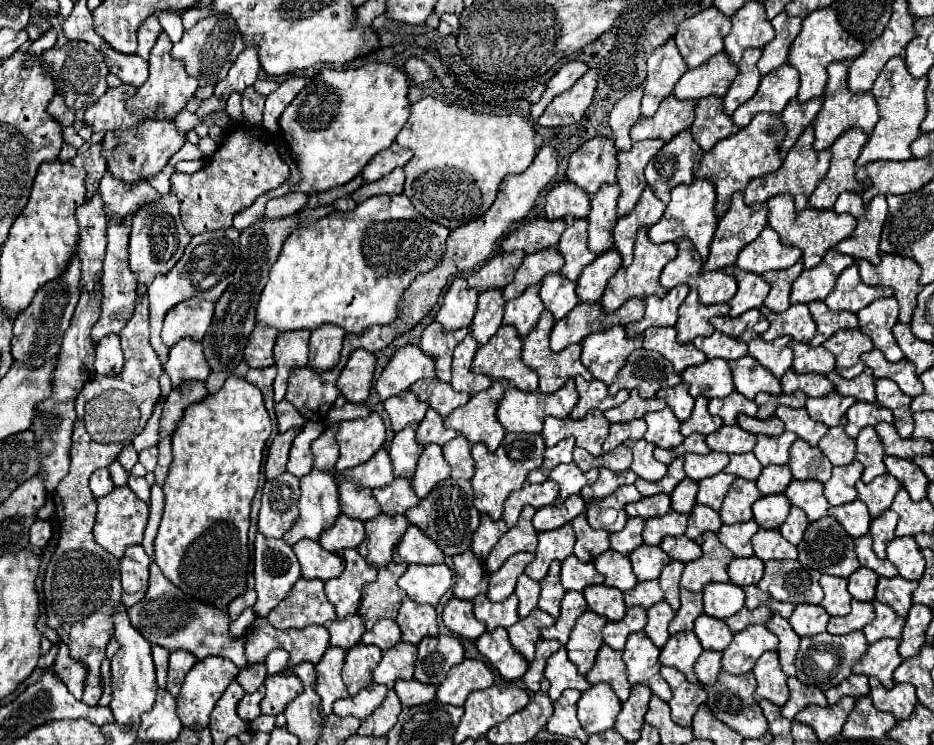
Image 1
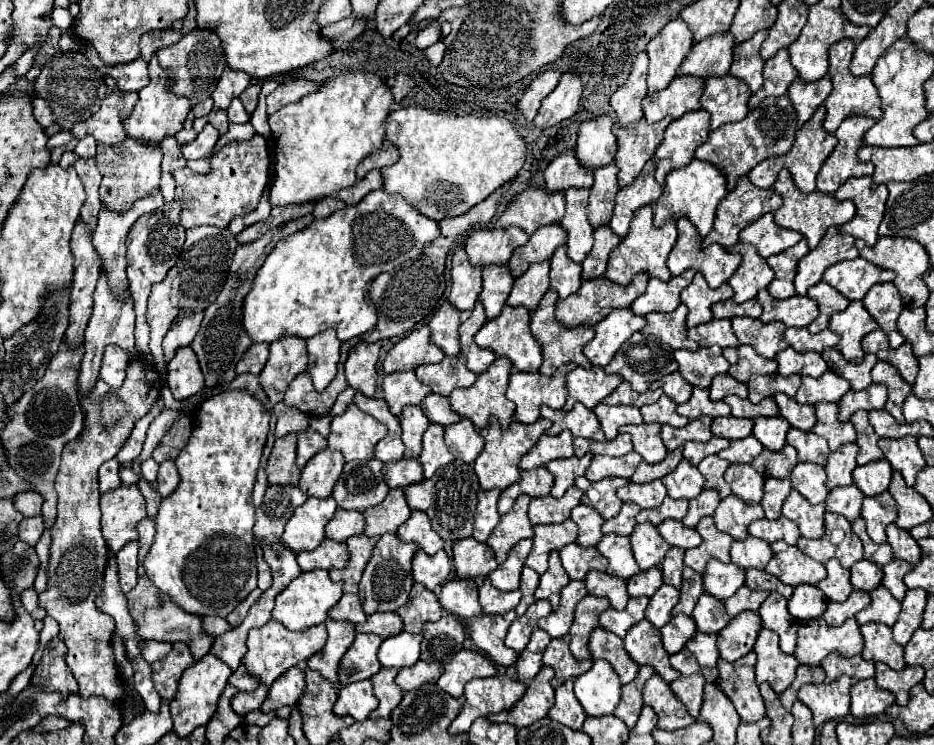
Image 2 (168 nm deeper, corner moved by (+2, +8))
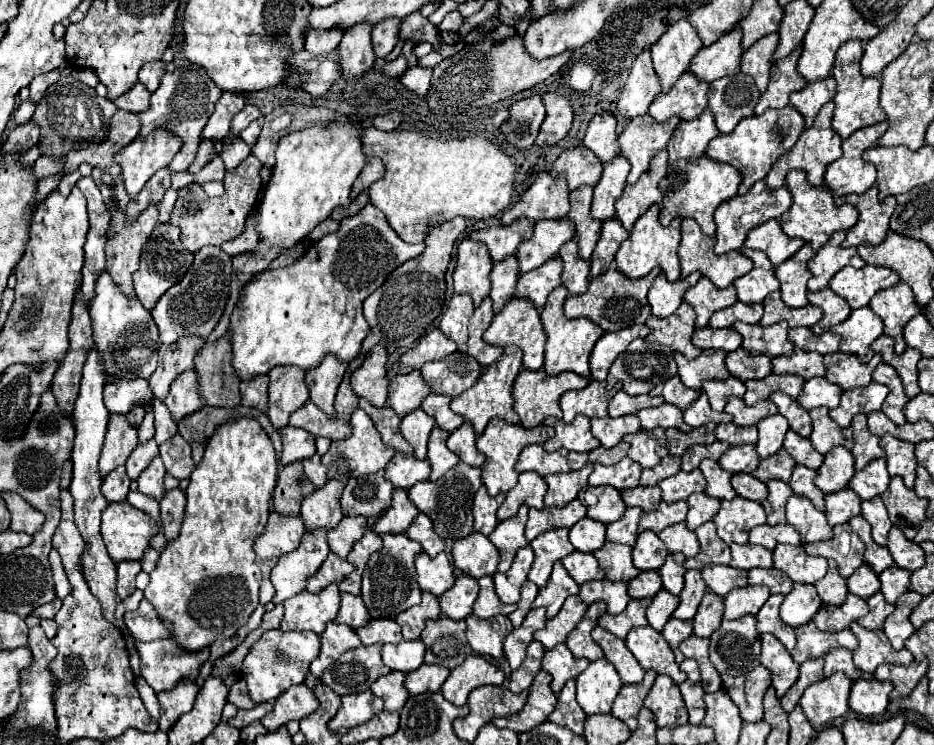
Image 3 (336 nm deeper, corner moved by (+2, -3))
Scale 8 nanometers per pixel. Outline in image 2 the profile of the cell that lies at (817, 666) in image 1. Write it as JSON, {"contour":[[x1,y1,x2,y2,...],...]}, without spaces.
{"contour":[[814,619,800,623,794,655,802,665,818,665,834,651,842,653,844,657,852,657,862,653,862,649,864,639,856,619,848,619,840,627,830,627,822,619]]}

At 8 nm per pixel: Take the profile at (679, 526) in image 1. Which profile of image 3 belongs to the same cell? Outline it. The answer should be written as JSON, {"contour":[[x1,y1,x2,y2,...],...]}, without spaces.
{"contour":[[660,502,660,506,654,512,642,514,640,524,638,524,638,532,652,530,652,532,658,534,666,526,672,526,676,522,684,522,686,512,688,512,688,504,686,502,672,502,672,504]]}

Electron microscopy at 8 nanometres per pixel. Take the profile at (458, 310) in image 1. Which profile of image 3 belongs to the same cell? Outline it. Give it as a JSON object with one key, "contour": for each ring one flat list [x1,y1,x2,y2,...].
{"contour":[[462,240,458,244,458,260,454,270,454,290,456,294,468,294,478,306,484,296,490,294,490,270,492,260,484,244]]}

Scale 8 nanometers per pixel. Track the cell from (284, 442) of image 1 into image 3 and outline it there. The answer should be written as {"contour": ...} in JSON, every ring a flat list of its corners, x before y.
{"contour":[[300,462,288,464,278,474,278,484,274,488,272,506,280,514,288,514,288,516,300,514,300,502,312,490,314,490,314,484,306,480,302,464]]}

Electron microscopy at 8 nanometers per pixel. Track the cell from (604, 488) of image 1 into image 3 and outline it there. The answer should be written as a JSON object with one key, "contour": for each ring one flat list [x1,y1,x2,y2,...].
{"contour":[[624,458,616,466,594,464,594,472,590,474,590,486,612,486,616,490,636,488,642,466,630,458]]}

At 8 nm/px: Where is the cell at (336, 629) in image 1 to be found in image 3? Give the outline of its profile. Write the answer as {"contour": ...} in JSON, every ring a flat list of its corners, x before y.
{"contour":[[342,594,342,606,338,612,336,622,346,624,350,628,360,628,362,624,366,624,370,620,370,614,362,602,360,596,352,596,352,594]]}

